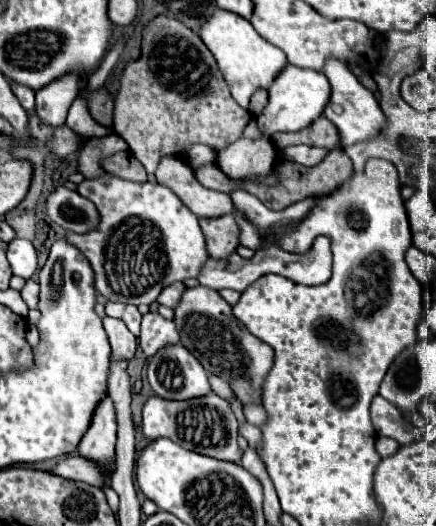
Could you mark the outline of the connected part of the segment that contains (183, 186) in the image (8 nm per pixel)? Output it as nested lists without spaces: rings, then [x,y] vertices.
[[[163,157],[155,177],[161,185],[169,187],[183,201],[183,205],[199,219],[211,219],[211,217],[215,219],[235,211],[231,197],[227,193],[203,187],[197,181],[195,171],[189,167],[189,163],[181,159]]]

